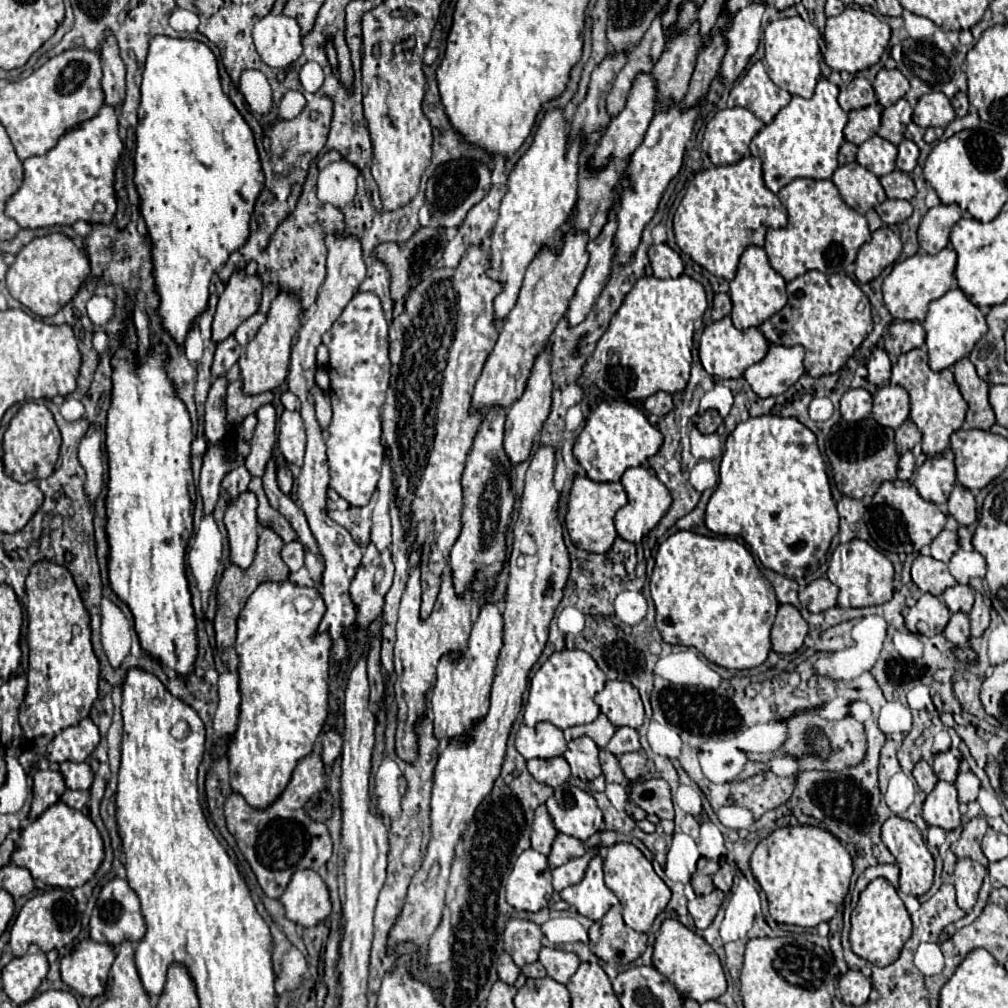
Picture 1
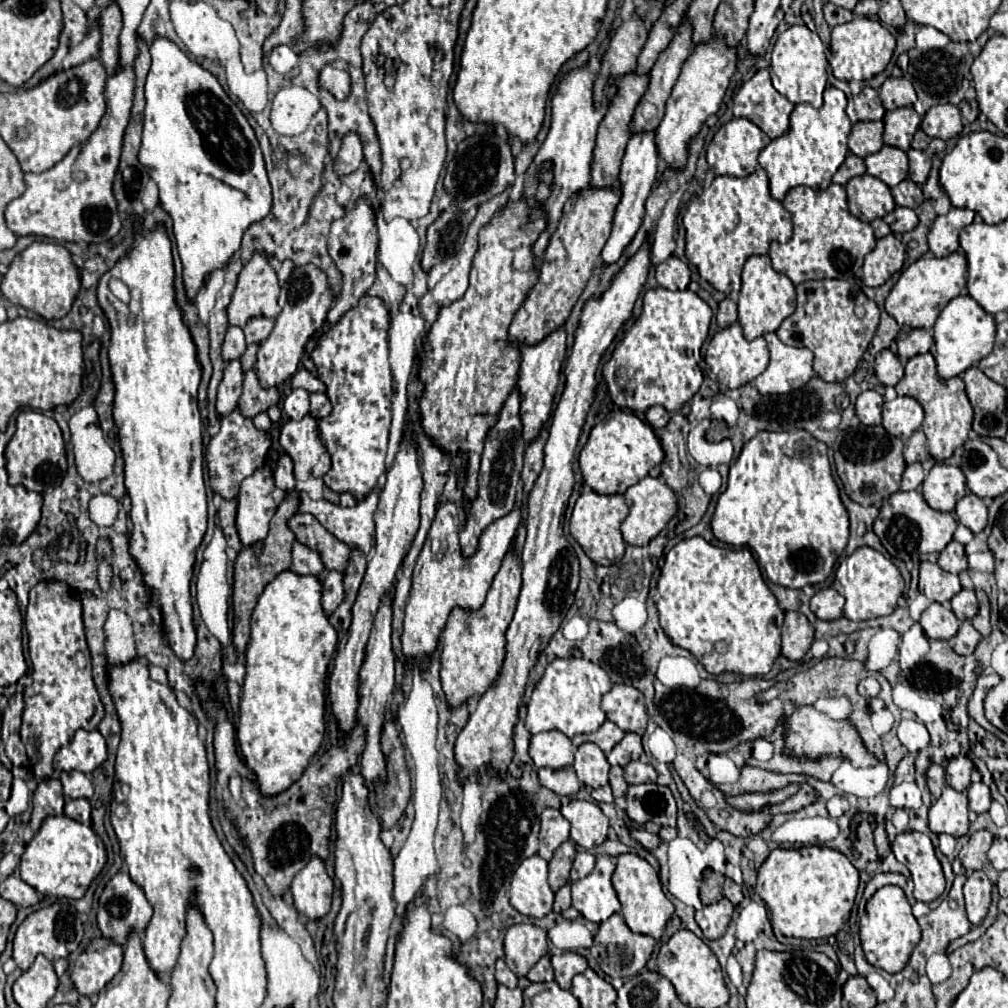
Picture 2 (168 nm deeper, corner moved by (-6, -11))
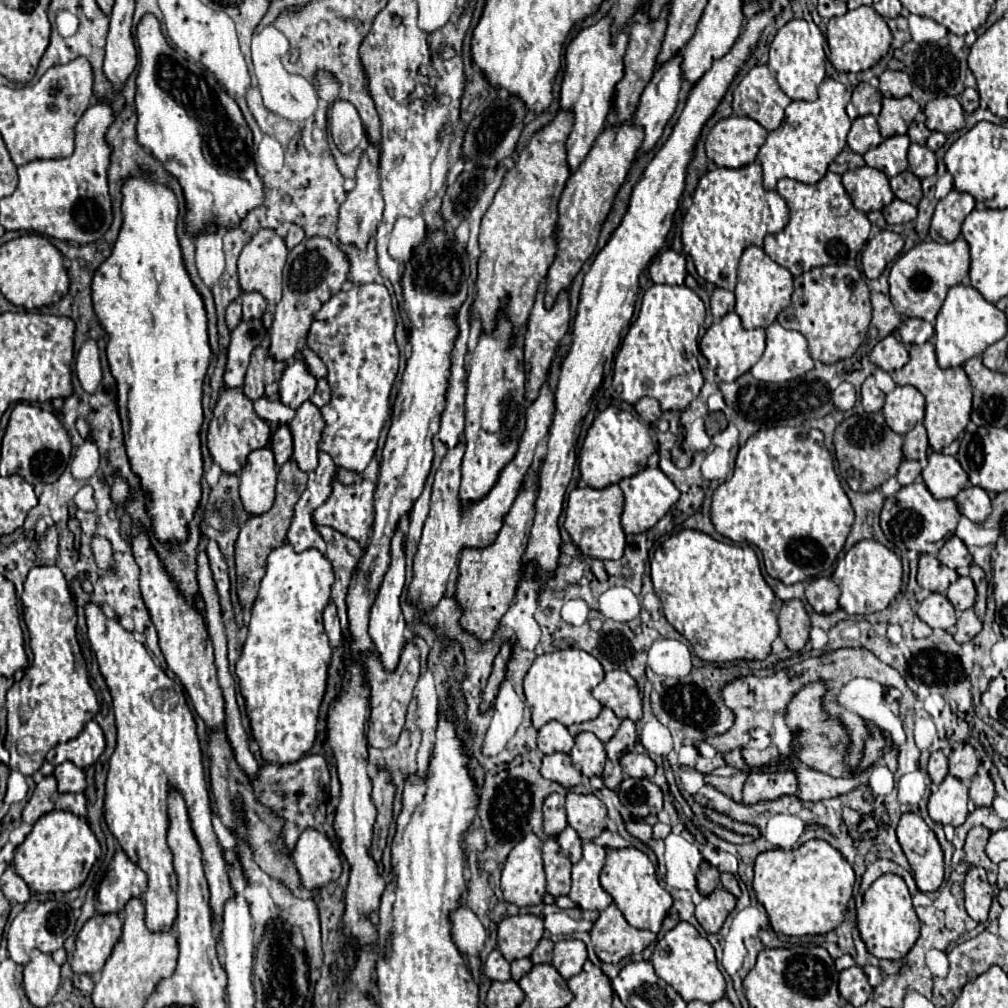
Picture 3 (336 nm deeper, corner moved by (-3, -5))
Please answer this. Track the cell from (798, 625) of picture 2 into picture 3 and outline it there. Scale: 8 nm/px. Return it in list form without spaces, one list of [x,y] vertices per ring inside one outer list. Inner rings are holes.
[[[798,599],[786,601],[780,609],[778,623],[780,623],[780,639],[786,643],[786,647],[790,651],[804,649],[810,633],[810,617],[802,601]]]

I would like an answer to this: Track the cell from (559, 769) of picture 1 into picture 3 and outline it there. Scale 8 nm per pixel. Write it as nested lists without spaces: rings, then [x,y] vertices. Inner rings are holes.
[[[566,753],[546,755],[542,759],[540,773],[542,773],[542,777],[546,777],[550,781],[556,781],[556,783],[560,783],[560,785],[564,785],[568,789],[582,783],[582,773],[572,765],[570,755],[566,755]]]

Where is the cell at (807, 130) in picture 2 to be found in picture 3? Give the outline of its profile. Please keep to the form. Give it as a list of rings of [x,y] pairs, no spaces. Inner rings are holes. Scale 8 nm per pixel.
[[[826,77],[818,89],[816,101],[792,101],[786,107],[782,125],[768,133],[764,145],[758,151],[758,161],[764,169],[764,189],[774,191],[776,183],[784,177],[796,179],[800,183],[816,183],[826,175],[830,163],[846,145],[846,135],[850,131],[850,119],[846,115],[848,101],[850,93],[846,87],[832,77]]]

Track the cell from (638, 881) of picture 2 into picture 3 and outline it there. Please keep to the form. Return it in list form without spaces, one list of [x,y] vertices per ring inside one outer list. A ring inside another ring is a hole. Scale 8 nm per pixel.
[[[626,847],[626,849],[614,849],[606,857],[606,865],[600,875],[602,887],[612,895],[614,905],[624,913],[626,921],[636,927],[636,929],[648,929],[658,933],[662,927],[662,921],[666,919],[670,907],[672,907],[672,897],[670,893],[660,887],[656,879],[656,871],[648,855],[638,851],[636,847]]]

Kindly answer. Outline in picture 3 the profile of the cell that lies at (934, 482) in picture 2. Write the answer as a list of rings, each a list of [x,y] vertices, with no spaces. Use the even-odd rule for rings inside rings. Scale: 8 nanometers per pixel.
[[[932,453],[928,457],[922,479],[932,497],[936,499],[954,499],[968,483],[968,475],[960,467],[956,457],[942,453]]]

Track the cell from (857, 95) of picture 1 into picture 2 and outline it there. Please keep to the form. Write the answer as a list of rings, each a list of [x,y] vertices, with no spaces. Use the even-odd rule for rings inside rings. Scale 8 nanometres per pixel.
[[[863,87],[863,91],[857,95],[857,97],[854,97],[854,107],[848,107],[848,112],[849,108],[851,108],[850,111],[853,113],[848,113],[847,116],[849,117],[850,121],[852,124],[855,124],[856,122],[859,121],[875,121],[875,119],[883,119],[883,115],[885,115],[885,109],[883,109],[883,103],[881,103],[881,99],[879,99],[879,93],[875,91],[875,89],[871,89],[871,87]]]

